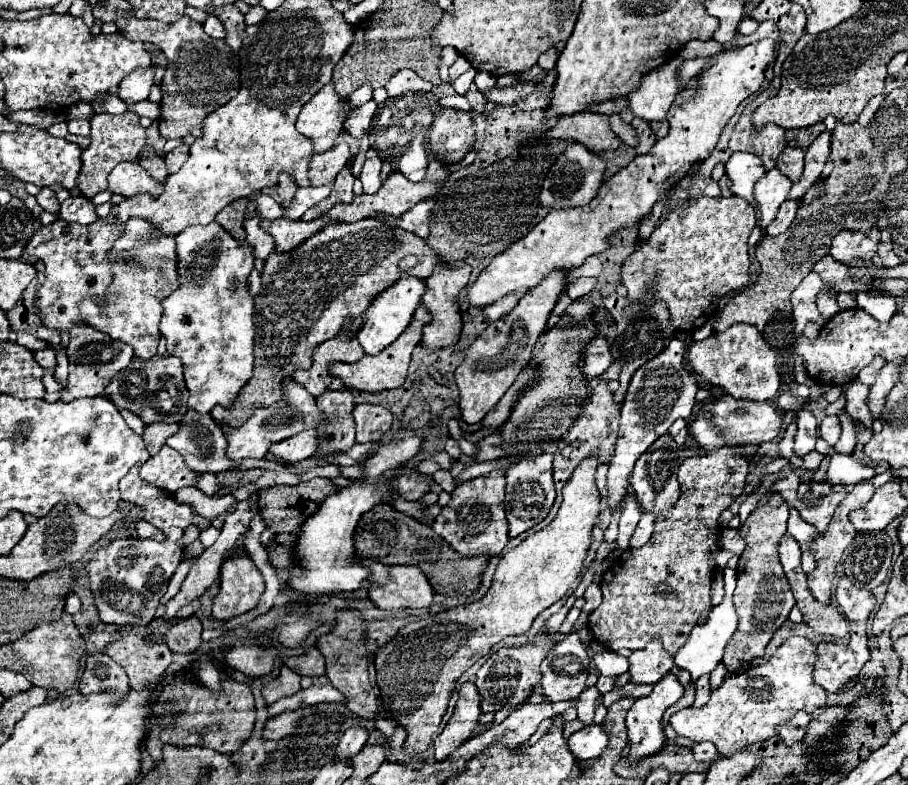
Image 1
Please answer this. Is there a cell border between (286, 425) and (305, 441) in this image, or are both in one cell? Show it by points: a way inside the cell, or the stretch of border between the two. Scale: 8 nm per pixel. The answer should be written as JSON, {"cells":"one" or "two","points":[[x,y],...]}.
{"cells":"two","points":[[268,453],[270,446],[274,445],[276,442],[281,442],[286,438],[294,437],[296,434],[299,434],[300,432],[315,429]]}

